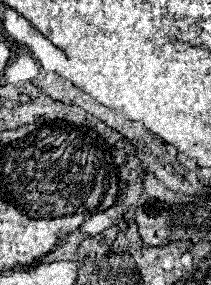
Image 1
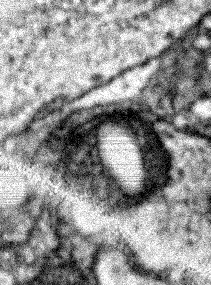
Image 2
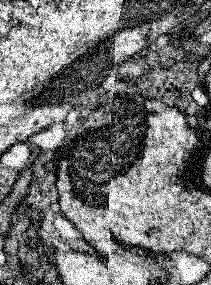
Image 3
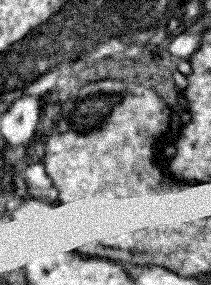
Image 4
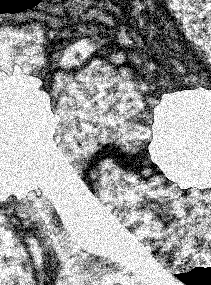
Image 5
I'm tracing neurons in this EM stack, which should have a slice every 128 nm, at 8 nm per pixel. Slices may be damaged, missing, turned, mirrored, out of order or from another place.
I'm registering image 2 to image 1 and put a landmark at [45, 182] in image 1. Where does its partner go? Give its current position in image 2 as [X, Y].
[146, 181]

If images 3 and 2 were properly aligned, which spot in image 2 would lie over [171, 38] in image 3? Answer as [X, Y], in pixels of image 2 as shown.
[165, 50]

